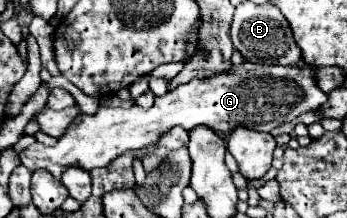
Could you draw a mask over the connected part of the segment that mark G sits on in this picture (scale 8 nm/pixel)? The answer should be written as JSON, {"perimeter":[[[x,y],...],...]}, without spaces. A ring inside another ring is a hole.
{"perimeter":[[[243,62],[233,66],[227,74],[215,74],[215,78],[193,78],[191,82],[169,90],[165,96],[157,96],[149,110],[133,104],[129,110],[101,106],[97,114],[79,114],[79,118],[71,122],[71,130],[67,130],[55,146],[49,148],[35,142],[33,146],[21,150],[19,158],[31,172],[45,168],[55,178],[61,178],[63,170],[69,166],[79,166],[89,172],[109,166],[127,150],[159,142],[163,132],[173,126],[191,130],[203,124],[213,128],[217,134],[229,134],[239,126],[271,132],[283,122],[295,120],[303,112],[319,110],[323,102],[327,102],[327,94],[323,94],[315,82],[315,66],[263,66]]]}

